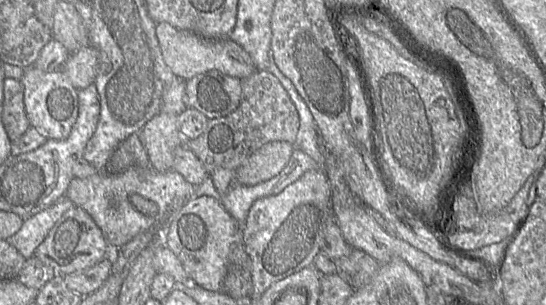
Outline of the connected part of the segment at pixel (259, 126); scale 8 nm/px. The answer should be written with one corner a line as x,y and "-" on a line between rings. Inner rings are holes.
256,70
249,77
241,80
241,101
236,110
224,117
209,119
204,132
193,140
185,140
187,147
201,161
210,175
219,167
235,170
249,155
262,145
271,141
286,141
295,143
300,119
295,105
279,80
268,71

